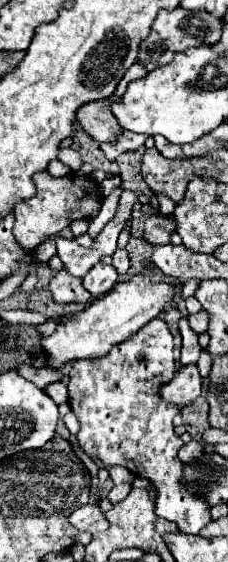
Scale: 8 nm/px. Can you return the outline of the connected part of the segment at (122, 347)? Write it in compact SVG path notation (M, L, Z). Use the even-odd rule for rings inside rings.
M154 318L150 324L140 328L134 336L128 340L114 344L112 350L96 360L78 360L72 364L70 370L70 382L68 382L68 404L70 410L76 414L80 422L80 430L76 434L80 448L92 458L100 460L104 468L112 466L124 466L132 474L140 478L148 478L156 490L156 514L164 520L176 522L178 530L184 534L198 534L212 518L210 518L210 504L204 500L204 496L188 490L182 484L182 460L178 458L178 450L184 446L182 438L174 434L172 418L180 414L180 408L166 404L160 398L160 388L168 384L176 374L176 362L174 362L174 344L172 334L164 320Z

